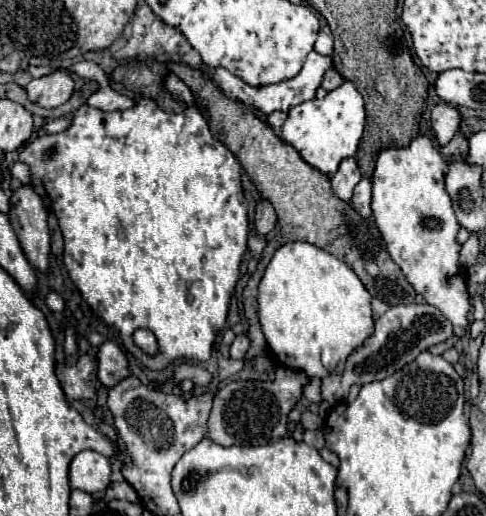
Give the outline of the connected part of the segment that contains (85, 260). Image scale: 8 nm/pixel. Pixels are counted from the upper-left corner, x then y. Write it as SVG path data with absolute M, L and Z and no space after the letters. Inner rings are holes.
M169 74L165 80L173 80L173 82L165 82L165 90L169 90L175 100L181 100L185 104L183 112L177 112L177 114L163 112L153 100L143 98L143 96L135 98L135 106L131 106L127 110L117 110L117 112L103 112L97 108L83 106L73 114L73 122L67 130L63 130L59 134L39 136L39 138L27 142L19 152L19 160L25 162L31 170L33 190L41 196L43 204L51 212L55 212L55 216L59 220L59 228L63 232L63 242L65 242L63 264L69 272L69 278L79 288L83 300L91 306L91 310L99 318L103 318L109 326L119 330L123 346L151 370L163 370L175 358L189 358L189 360L199 360L199 362L209 360L213 342L215 342L217 334L223 330L223 324L227 318L229 300L231 300L233 288L235 288L237 278L239 278L239 266L241 266L243 254L247 250L247 234L249 234L249 218L247 218L247 206L245 206L245 196L243 196L243 188L241 188L239 162L235 160L233 152L227 150L209 132L207 120L203 118L201 110L195 106L195 98L193 98L193 92L189 90L189 86L185 86L185 82L181 82L181 78L177 78L175 74ZM43 146L51 146L55 150L51 154L51 158L45 158ZM137 328L145 328L145 330L151 330L155 334L157 344L159 344L159 352L155 356L145 354L139 346L133 344L133 332Z

